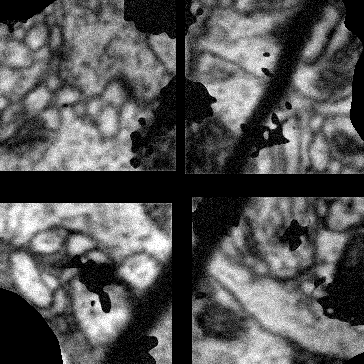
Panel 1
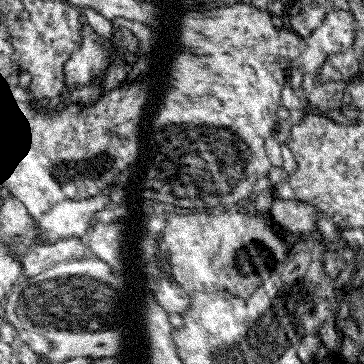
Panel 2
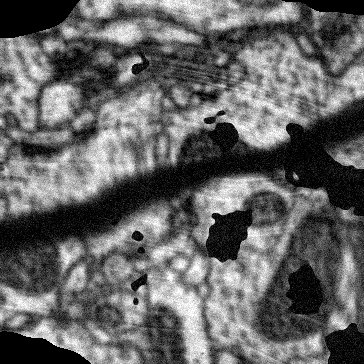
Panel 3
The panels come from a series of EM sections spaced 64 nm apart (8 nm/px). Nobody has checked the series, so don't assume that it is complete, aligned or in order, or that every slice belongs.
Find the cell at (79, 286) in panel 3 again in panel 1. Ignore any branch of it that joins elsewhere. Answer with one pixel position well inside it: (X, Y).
(341, 215)

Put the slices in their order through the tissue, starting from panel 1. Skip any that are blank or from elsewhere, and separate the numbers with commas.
1, 2, 3

